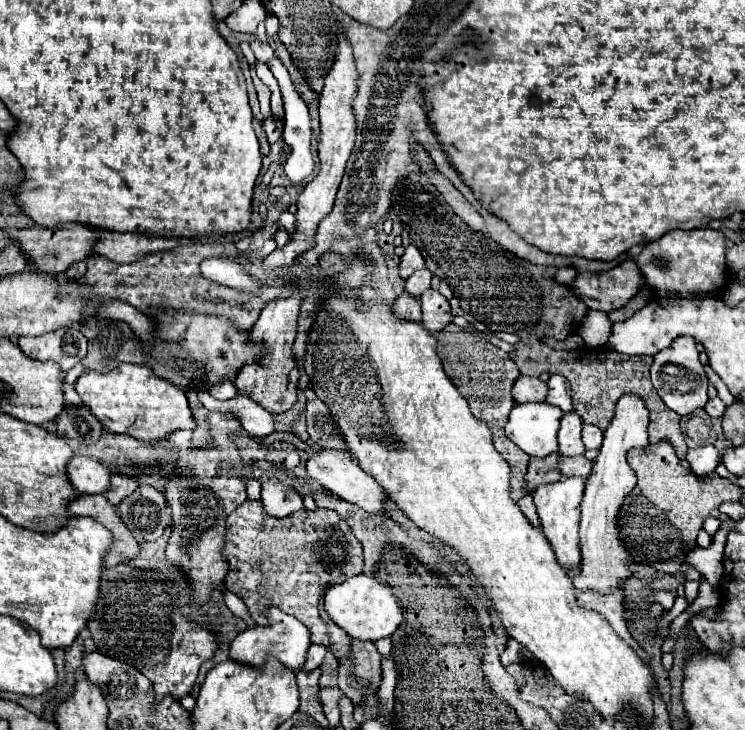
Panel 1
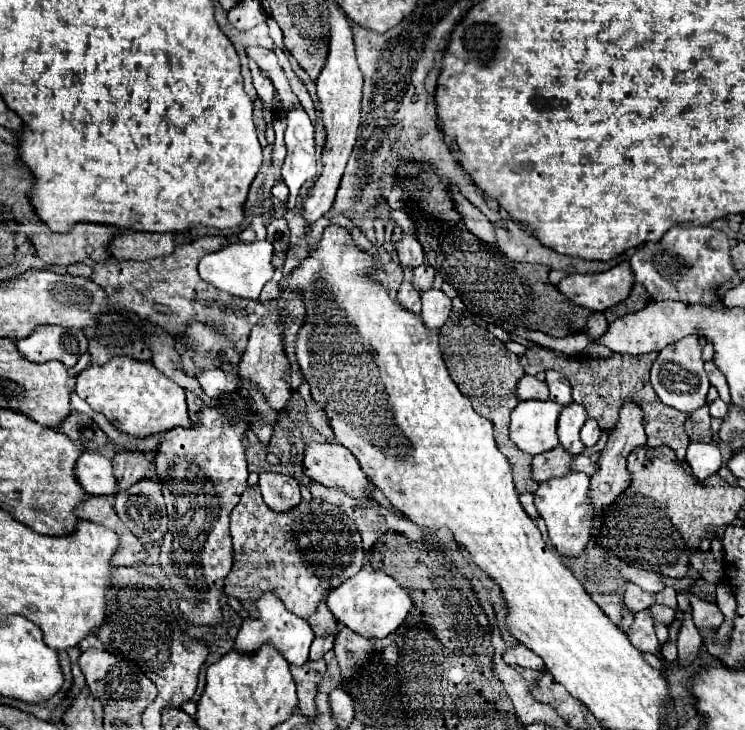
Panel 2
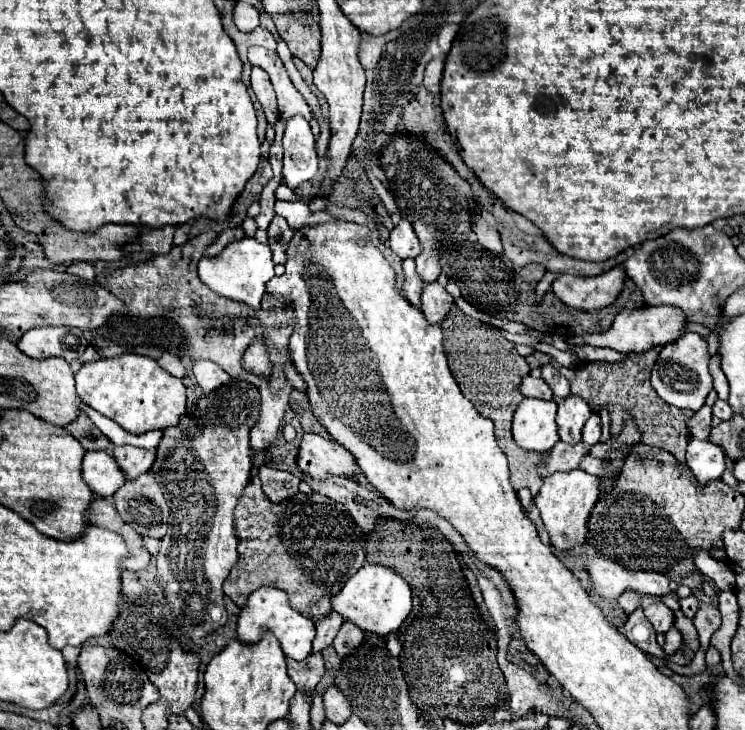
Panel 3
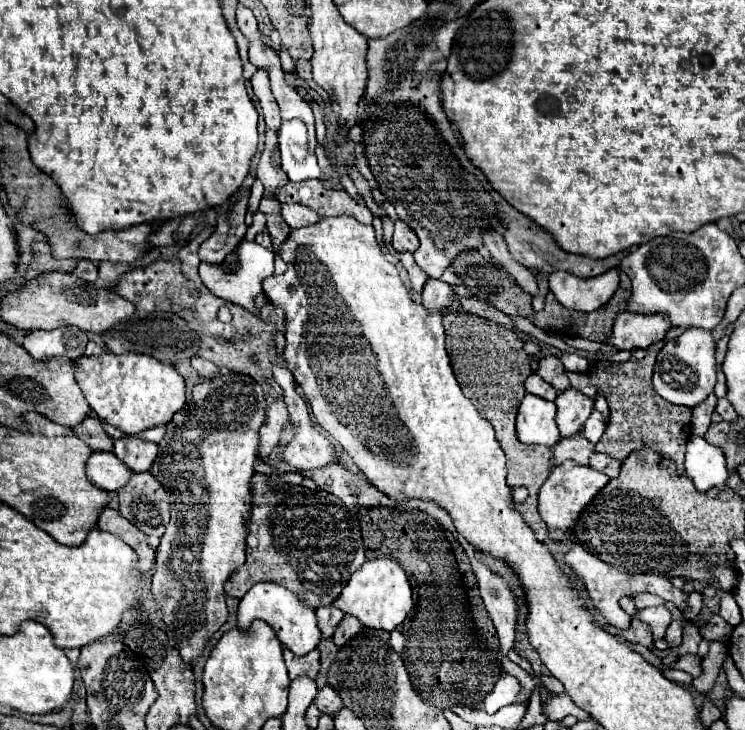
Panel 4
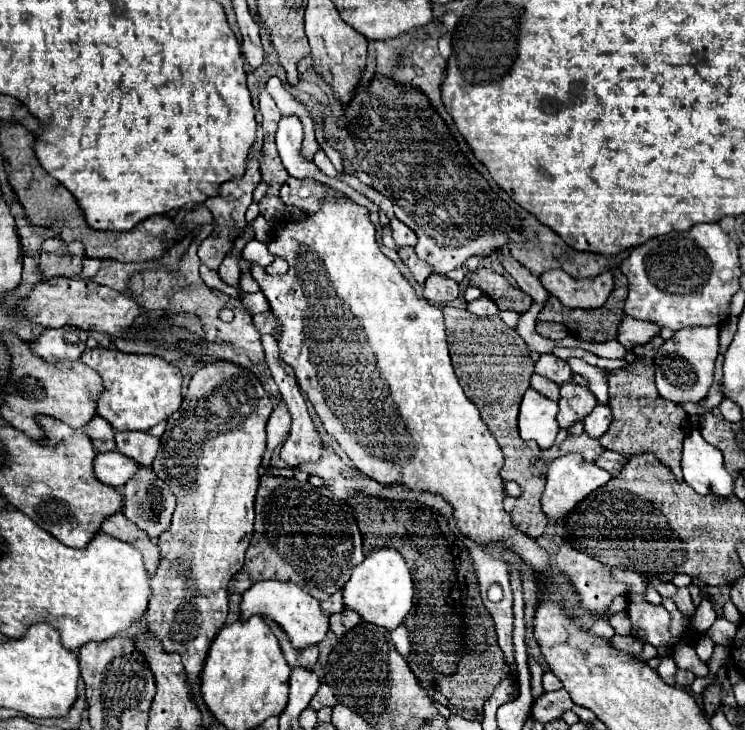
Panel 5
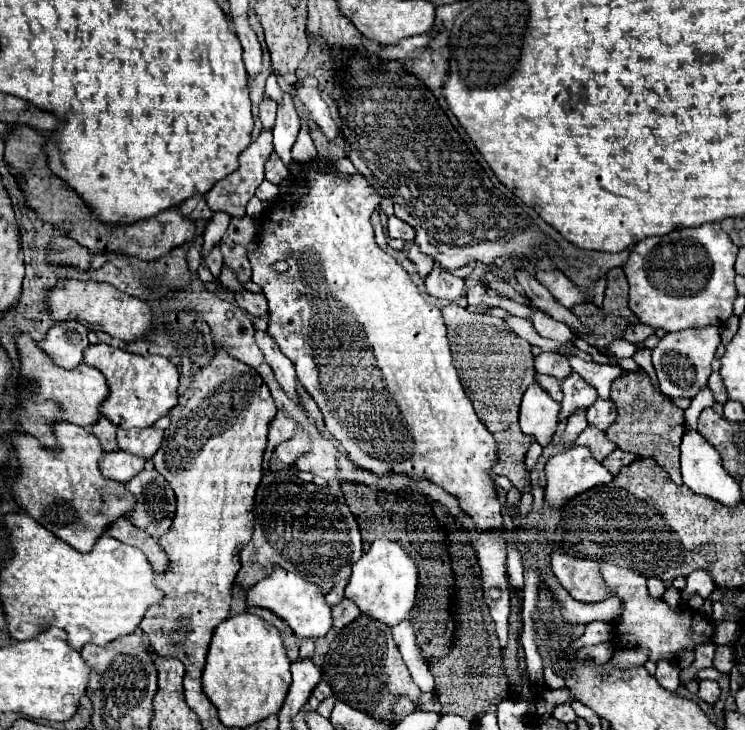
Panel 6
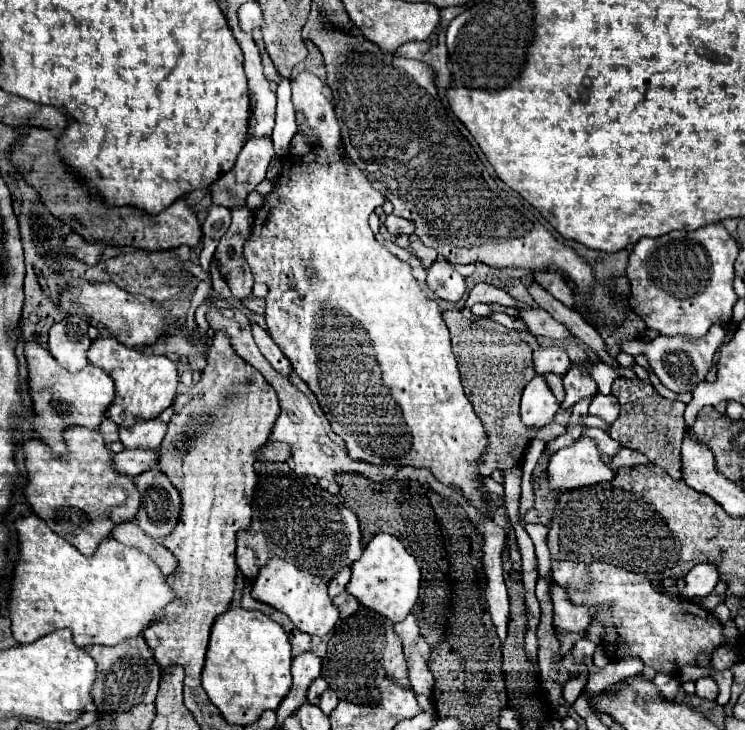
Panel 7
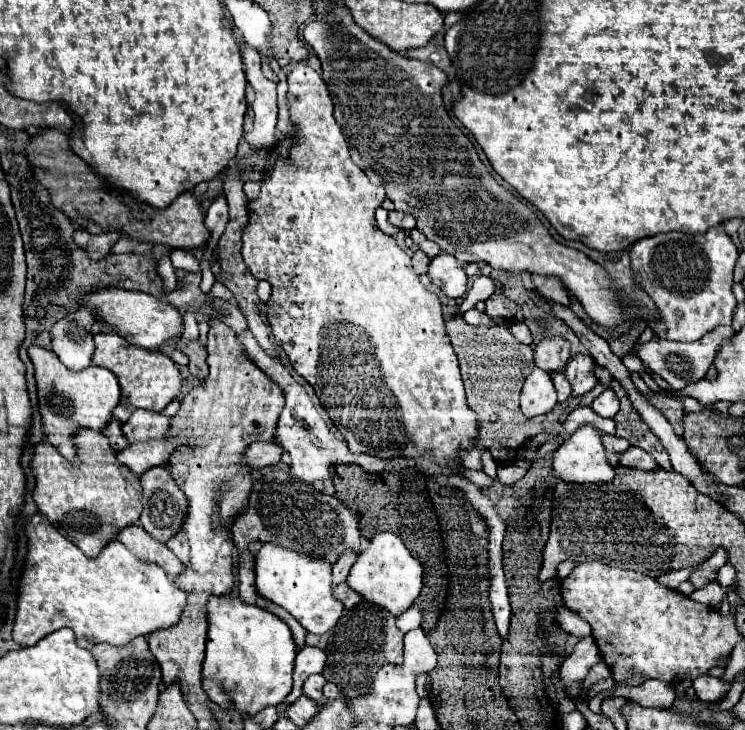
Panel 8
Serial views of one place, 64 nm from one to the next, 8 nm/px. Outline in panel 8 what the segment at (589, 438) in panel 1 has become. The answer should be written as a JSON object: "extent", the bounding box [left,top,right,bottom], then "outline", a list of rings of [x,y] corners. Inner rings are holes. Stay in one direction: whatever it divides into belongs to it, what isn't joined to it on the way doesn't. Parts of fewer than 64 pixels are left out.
{"extent":[590,390,620,418],"outline":[[[604,390],[604,392],[592,402],[590,408],[592,408],[596,414],[600,414],[602,418],[614,418],[616,412],[618,412],[618,408],[620,408],[620,404],[618,404],[618,398],[616,398],[616,394],[614,394],[612,390]]]}

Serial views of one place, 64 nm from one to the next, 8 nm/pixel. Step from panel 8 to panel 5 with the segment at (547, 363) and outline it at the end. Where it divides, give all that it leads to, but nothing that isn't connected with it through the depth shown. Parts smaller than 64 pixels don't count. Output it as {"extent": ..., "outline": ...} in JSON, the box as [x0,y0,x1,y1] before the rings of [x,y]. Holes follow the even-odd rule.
{"extent":[536,354,572,386],"outline":[[[542,354],[540,360],[536,362],[536,372],[538,372],[540,376],[556,382],[558,386],[562,386],[562,384],[566,384],[566,382],[572,380],[572,370],[570,370],[570,366],[568,366],[564,360],[556,358],[554,354]]]}

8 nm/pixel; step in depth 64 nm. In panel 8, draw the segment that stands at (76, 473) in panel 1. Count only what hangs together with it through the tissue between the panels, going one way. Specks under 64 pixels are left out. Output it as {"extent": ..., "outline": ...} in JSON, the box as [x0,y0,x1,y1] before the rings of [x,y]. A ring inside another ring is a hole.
{"extent":[116,438,176,476],"outline":[[[168,438],[134,442],[126,450],[118,452],[116,458],[120,460],[120,464],[128,466],[132,472],[136,472],[140,476],[142,472],[146,472],[154,466],[162,466],[170,458],[174,448],[176,448],[176,444]]]}

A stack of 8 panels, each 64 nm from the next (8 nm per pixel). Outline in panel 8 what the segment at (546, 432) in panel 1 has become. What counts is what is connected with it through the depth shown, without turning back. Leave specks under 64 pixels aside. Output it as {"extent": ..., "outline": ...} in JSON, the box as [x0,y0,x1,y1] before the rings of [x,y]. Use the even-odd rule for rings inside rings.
{"extent":[520,368,558,418],"outline":[[[534,368],[534,372],[524,382],[520,402],[522,402],[522,414],[526,418],[536,418],[552,412],[558,400],[556,400],[550,374],[540,368]]]}

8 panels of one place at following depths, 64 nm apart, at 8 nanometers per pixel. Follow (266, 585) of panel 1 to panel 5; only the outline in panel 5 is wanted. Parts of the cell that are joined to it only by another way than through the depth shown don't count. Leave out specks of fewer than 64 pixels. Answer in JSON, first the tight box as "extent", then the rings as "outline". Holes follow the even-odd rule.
{"extent":[228,476,364,602],"outline":[[[260,476],[256,492],[254,534],[246,552],[246,562],[230,580],[228,592],[244,594],[260,580],[288,580],[300,584],[312,598],[324,602],[338,592],[356,564],[364,560],[362,534],[352,508],[326,488],[314,488],[294,478]]]}

